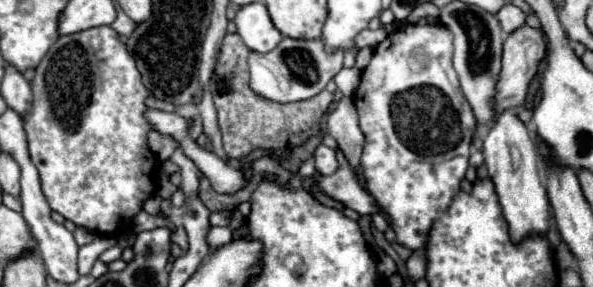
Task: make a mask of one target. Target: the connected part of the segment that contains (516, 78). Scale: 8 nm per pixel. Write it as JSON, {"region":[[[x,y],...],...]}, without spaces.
{"region":[[[523,26],[523,28],[519,28],[507,36],[507,40],[503,44],[503,68],[501,68],[501,76],[497,80],[497,88],[495,88],[495,96],[493,96],[495,118],[507,108],[517,108],[517,106],[525,104],[529,84],[531,84],[533,76],[537,74],[539,62],[543,60],[545,52],[547,52],[547,46],[543,42],[543,36],[535,28]]]}

